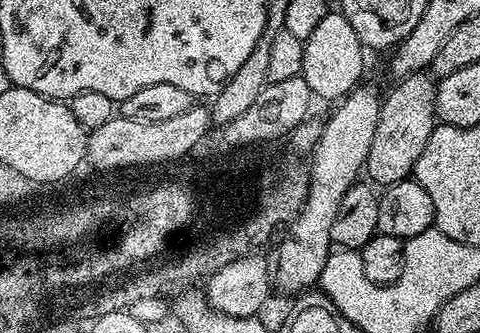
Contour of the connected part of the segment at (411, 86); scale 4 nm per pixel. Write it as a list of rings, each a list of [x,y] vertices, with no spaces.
[[[416,74],[402,77],[399,84],[386,97],[382,97],[377,118],[377,130],[373,134],[373,146],[369,146],[366,175],[371,175],[379,186],[396,184],[408,179],[414,173],[417,158],[429,142],[429,134],[435,129],[436,81],[427,74]]]

